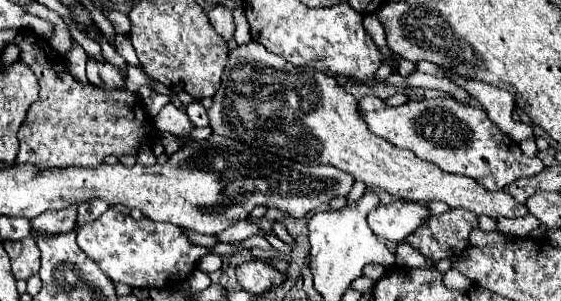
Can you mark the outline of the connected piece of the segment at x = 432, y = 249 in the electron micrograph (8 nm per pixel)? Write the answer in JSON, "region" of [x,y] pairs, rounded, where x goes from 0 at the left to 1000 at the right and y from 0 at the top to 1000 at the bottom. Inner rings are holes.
{"region":[[[802,698],[788,718],[770,718],[745,757],[727,804],[745,824],[759,857],[788,864],[831,831],[838,771],[852,751],[852,724],[838,698]]]}

